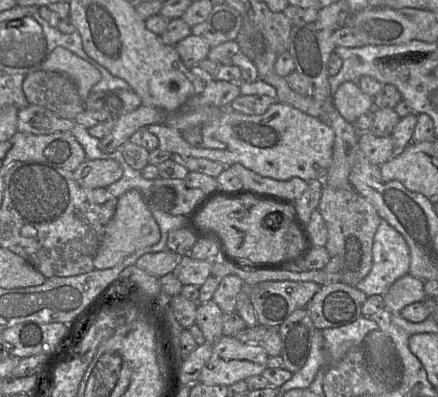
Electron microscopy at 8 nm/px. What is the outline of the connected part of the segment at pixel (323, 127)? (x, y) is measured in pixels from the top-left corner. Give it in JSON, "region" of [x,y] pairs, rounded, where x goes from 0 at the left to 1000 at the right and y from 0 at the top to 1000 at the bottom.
{"region":[[[637,254],[598,290],[562,290],[527,275],[527,267],[514,275],[493,330],[493,348],[516,363],[514,375],[438,368],[406,327],[379,310],[345,312],[333,322],[361,348],[361,373],[390,390],[473,398],[514,418],[548,411],[596,443],[630,453],[669,446],[699,456],[740,453],[758,408],[765,350],[763,330],[735,305]]]}

